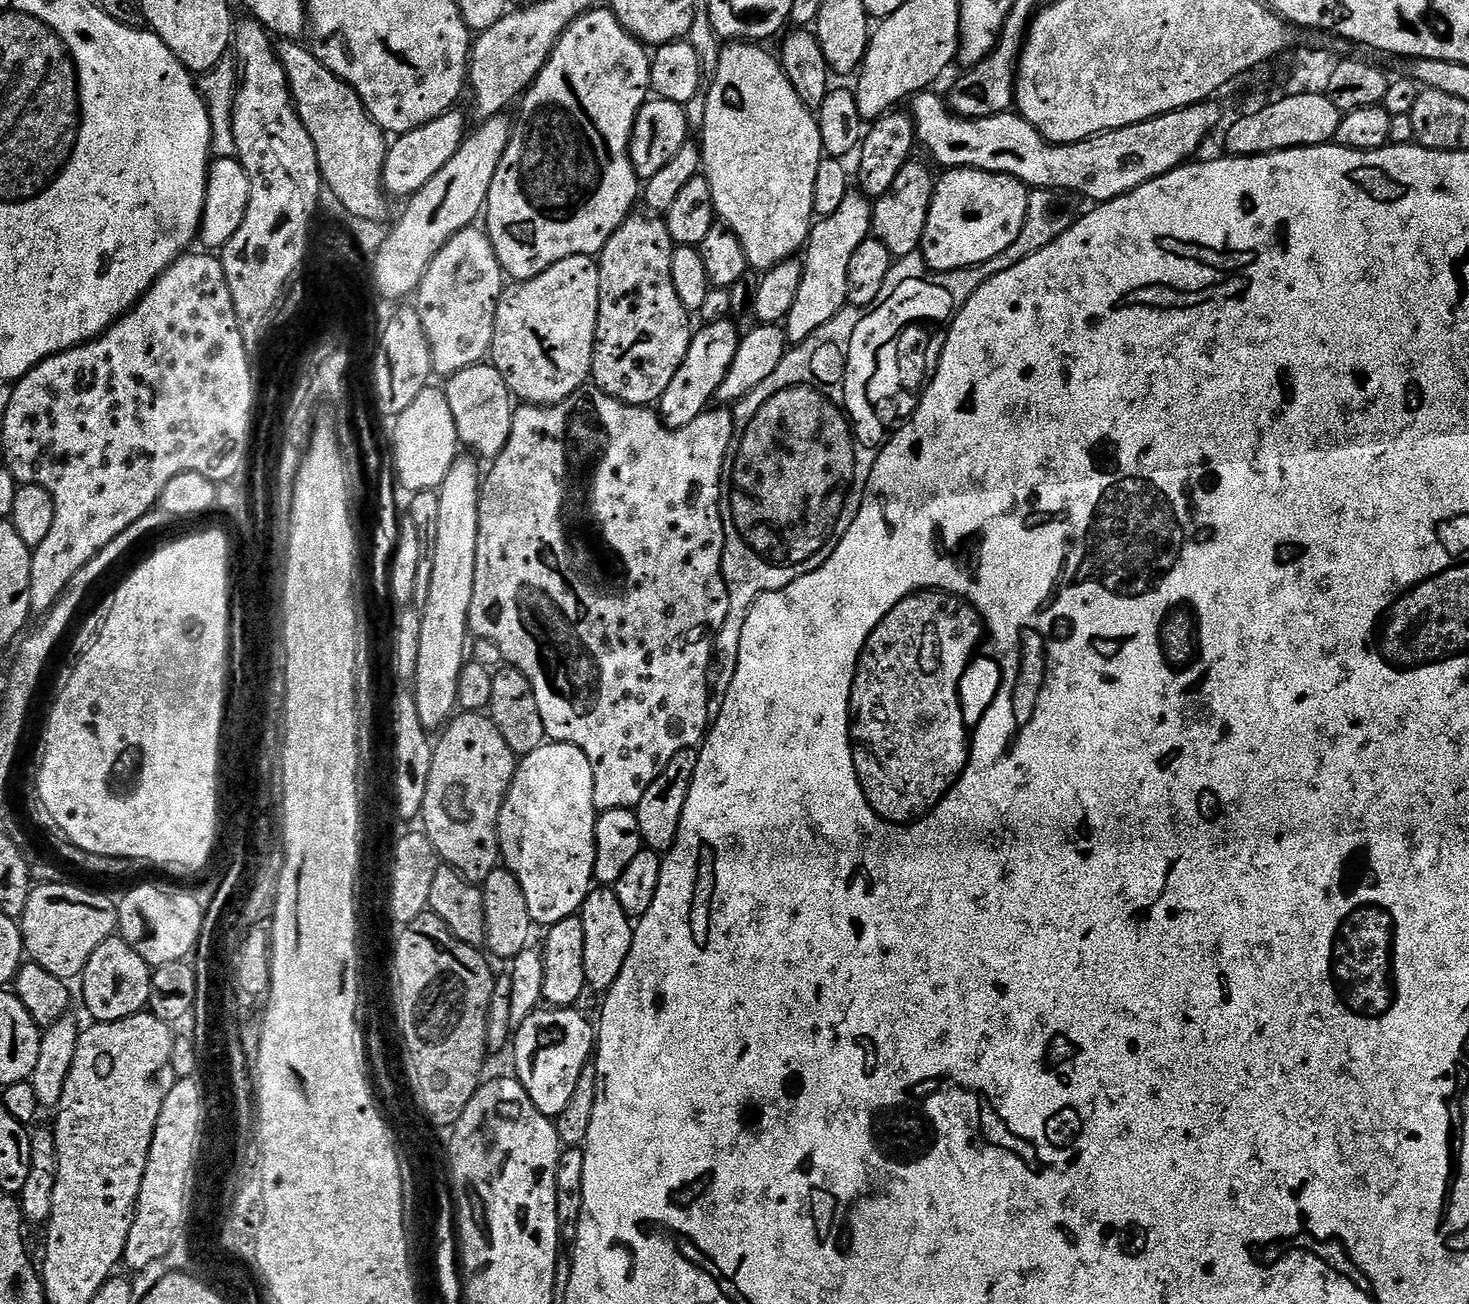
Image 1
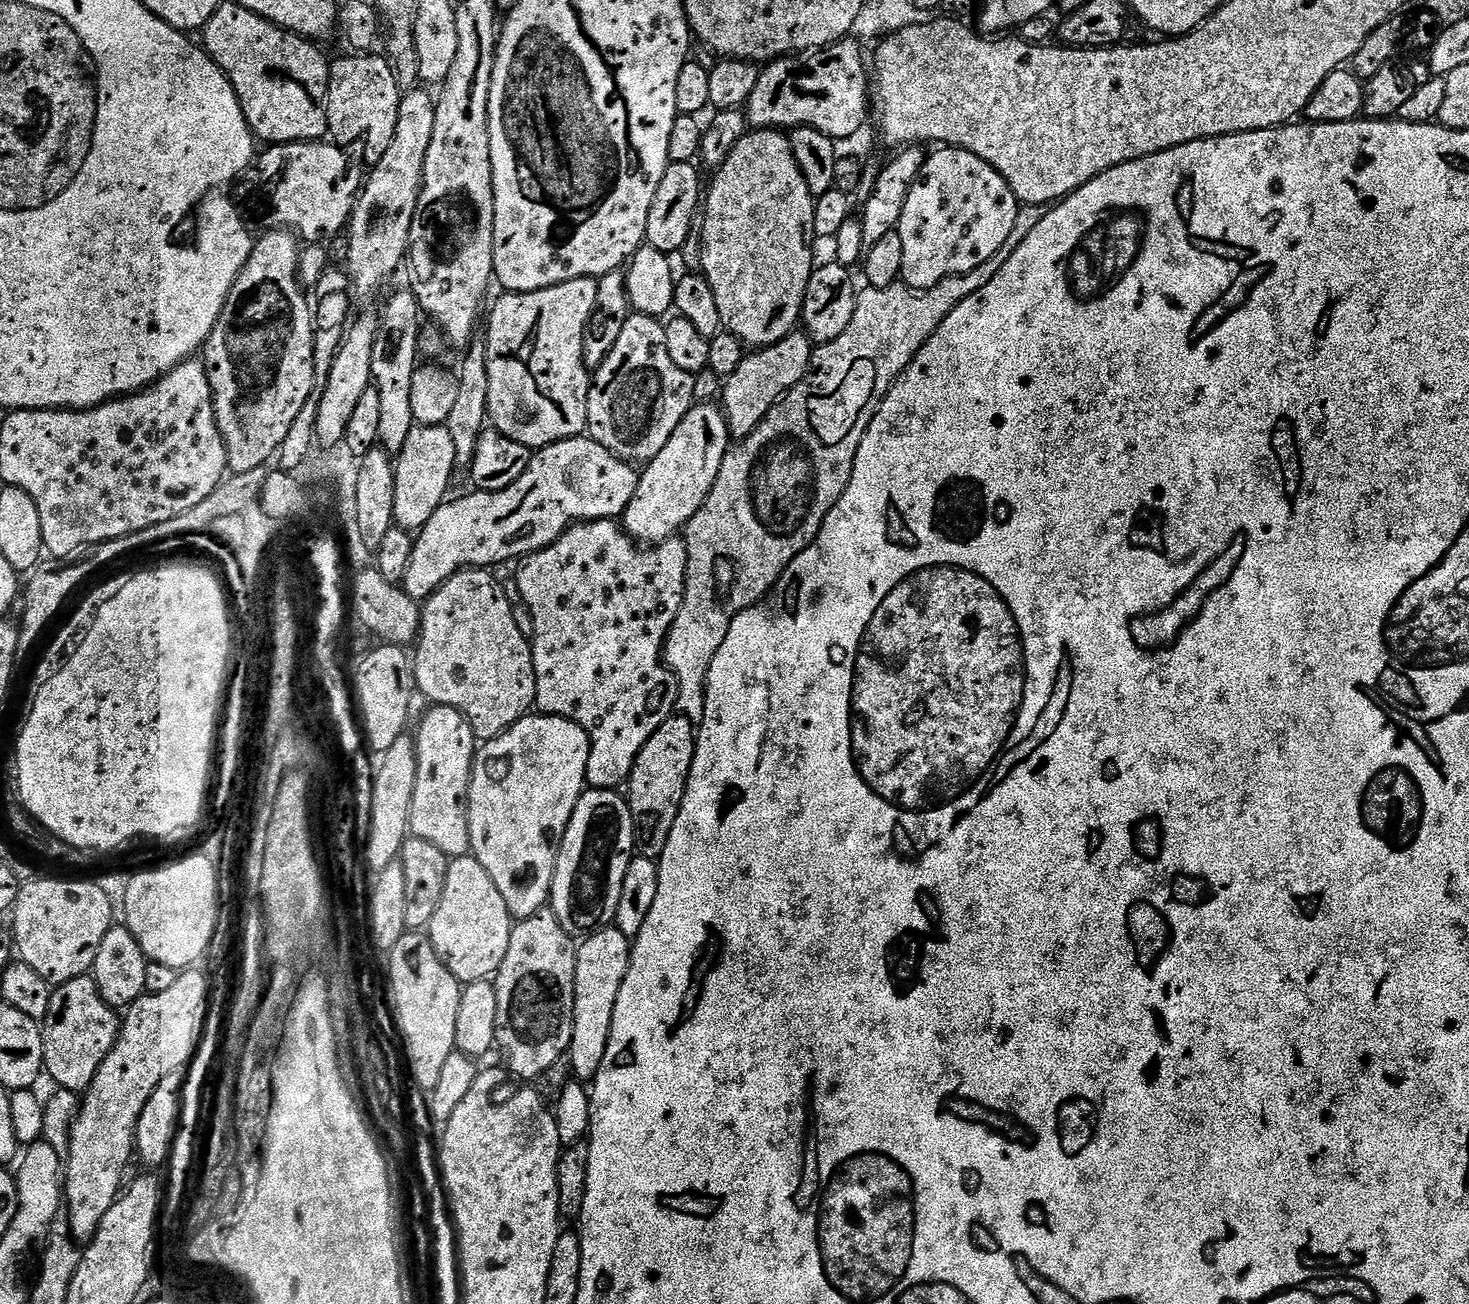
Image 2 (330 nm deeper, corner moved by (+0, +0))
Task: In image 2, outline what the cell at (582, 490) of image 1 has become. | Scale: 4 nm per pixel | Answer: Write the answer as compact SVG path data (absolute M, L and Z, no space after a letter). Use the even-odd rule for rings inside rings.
M615 519L585 520L567 528L550 546L523 557L519 564L520 569L516 572L516 588L520 591L520 596L524 599L529 614L532 615L530 643L534 658L534 674L536 675L535 707L541 713L564 716L568 720L575 720L576 723L581 724L592 744L588 759L587 783L593 788L619 789L632 773L632 763L638 758L642 746L646 746L646 742L650 742L650 734L654 734L654 730L658 730L658 726L662 726L662 722L666 722L669 716L673 715L678 704L680 685L676 682L676 675L668 671L662 659L662 653L664 642L668 639L668 632L672 628L672 623L682 606L684 597L684 583L688 573L688 554L685 541L673 538L664 540L661 544L643 548L634 543L632 537Z

